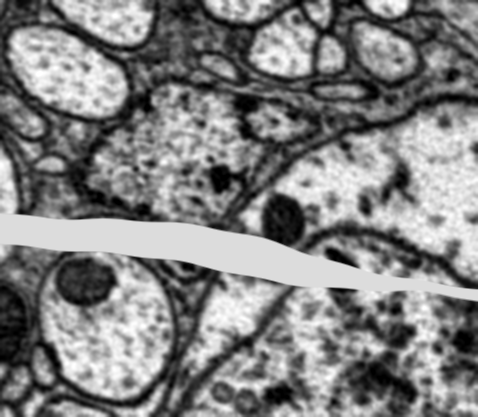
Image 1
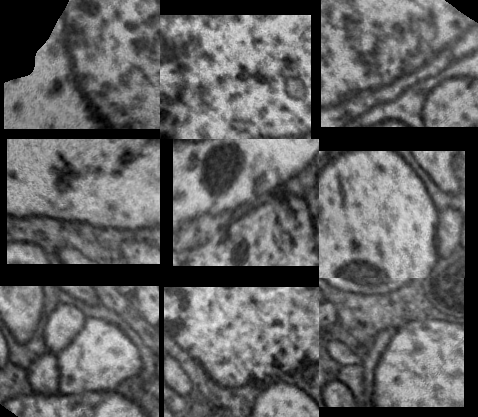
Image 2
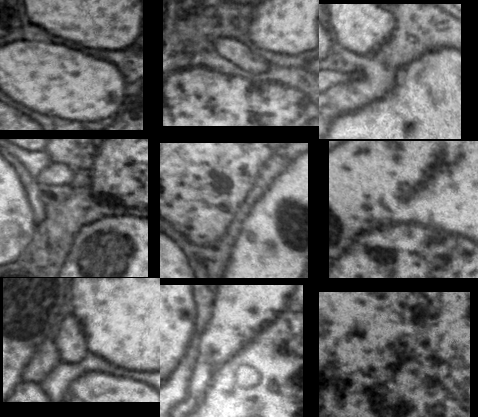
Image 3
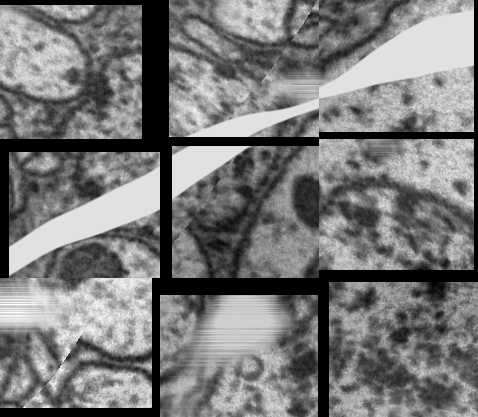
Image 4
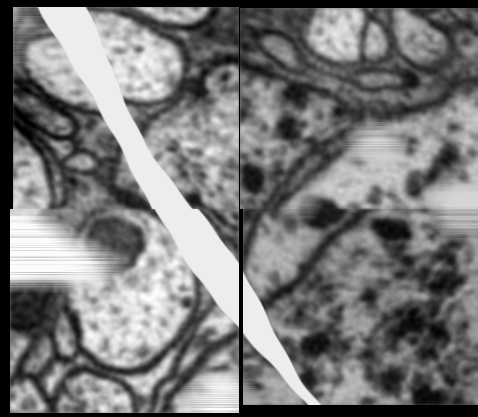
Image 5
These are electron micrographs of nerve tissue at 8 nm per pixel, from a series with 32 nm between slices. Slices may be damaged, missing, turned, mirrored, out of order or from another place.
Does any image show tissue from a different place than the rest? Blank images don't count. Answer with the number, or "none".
none

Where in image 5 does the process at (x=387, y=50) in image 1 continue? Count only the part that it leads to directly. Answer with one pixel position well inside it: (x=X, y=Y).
(x=419, y=42)

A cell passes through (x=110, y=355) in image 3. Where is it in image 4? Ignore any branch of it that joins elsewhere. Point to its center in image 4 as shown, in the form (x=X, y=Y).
(x=96, y=286)

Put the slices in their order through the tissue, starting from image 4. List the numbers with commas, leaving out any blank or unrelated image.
4, 3, 5, 1, 2

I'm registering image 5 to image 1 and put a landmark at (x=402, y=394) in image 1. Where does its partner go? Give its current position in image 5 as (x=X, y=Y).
(x=434, y=339)

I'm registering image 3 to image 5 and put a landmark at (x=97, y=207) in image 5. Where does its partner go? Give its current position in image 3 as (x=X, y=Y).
(x=79, y=215)

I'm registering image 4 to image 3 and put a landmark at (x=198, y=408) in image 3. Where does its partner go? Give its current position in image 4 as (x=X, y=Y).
(x=208, y=397)

